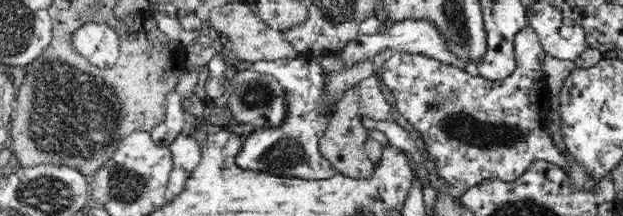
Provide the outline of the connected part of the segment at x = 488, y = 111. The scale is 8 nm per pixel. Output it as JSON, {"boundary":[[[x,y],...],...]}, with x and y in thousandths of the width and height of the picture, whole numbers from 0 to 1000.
{"boundary":[[[848,97],[844,125],[828,153],[823,208],[830,301],[822,347],[806,370],[756,347],[729,292],[717,296],[676,250],[637,236],[624,282],[618,282],[610,333],[613,384],[634,458],[632,495],[674,616],[690,745],[698,755],[706,819],[716,829],[721,856],[738,866],[742,884],[753,884],[775,833],[827,838],[856,745],[886,750],[888,764],[900,769],[909,806],[913,801],[910,755],[915,731],[907,731],[912,718],[888,653],[878,593],[883,421],[873,333],[876,245]]]}

